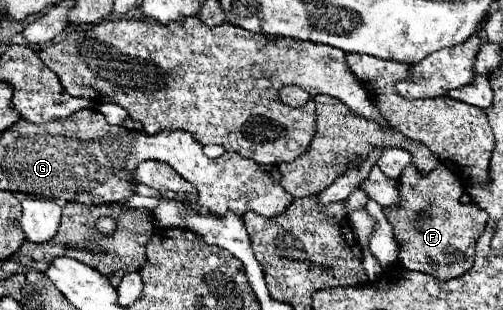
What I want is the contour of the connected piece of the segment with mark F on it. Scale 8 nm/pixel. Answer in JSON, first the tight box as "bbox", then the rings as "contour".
{"bbox":[385,165,487,281],"contour":[[[413,165],[405,167],[399,181],[397,207],[385,207],[387,221],[393,225],[399,245],[399,263],[409,271],[429,273],[435,279],[447,281],[459,277],[473,267],[473,243],[481,237],[487,213],[475,203],[465,201],[463,183],[445,167],[421,175]]]}

